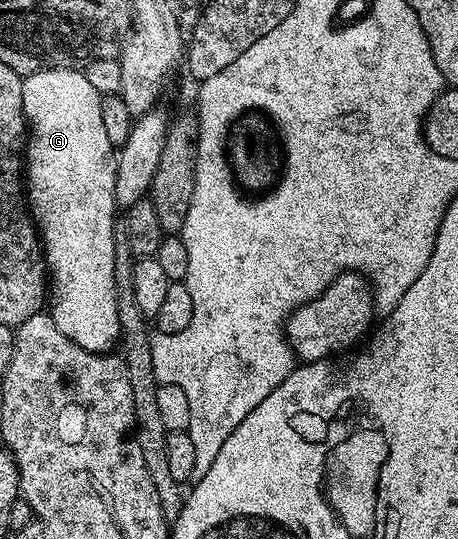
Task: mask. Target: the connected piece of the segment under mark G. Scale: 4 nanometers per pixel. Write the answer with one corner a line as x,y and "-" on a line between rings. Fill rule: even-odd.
46,68
34,72
23,82
23,115
29,125
29,139
25,144
25,200
29,205
29,215
37,229
41,241
41,252
45,257
46,267
49,269
49,315
51,323
55,325
65,338
72,341
76,348
83,349
88,354
107,352
118,345
121,340
121,329
118,316
117,287
115,288
115,229
117,227
117,205
115,202
115,162
116,153
105,134
105,122
101,122
101,93
93,86
89,86
89,78
82,71
74,68

